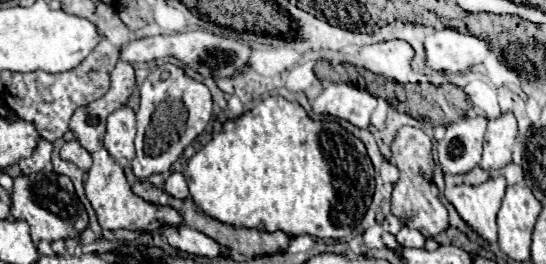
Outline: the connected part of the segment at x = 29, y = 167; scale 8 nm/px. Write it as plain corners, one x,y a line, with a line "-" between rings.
40,136
36,148
32,150
32,156
28,156
28,158
24,158
24,160
18,162
20,168
22,168
22,174
32,174
32,172
42,170
44,166
48,166
50,156
52,156
52,142
50,140
44,140

